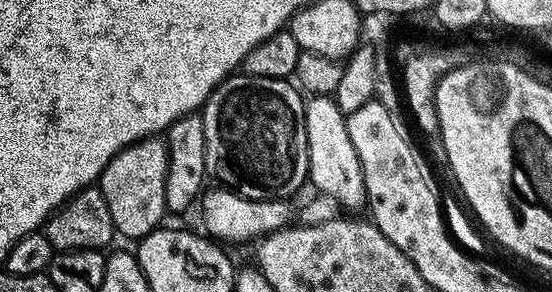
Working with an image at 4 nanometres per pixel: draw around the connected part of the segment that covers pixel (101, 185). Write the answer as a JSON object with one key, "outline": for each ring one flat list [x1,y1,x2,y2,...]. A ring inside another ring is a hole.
{"outline":[[162,138,138,139,122,147,99,174,98,189,105,197,105,205,109,205,109,217,113,217,113,225,120,236,138,241,164,222,163,215,168,214,165,201,167,155,167,145]]}

